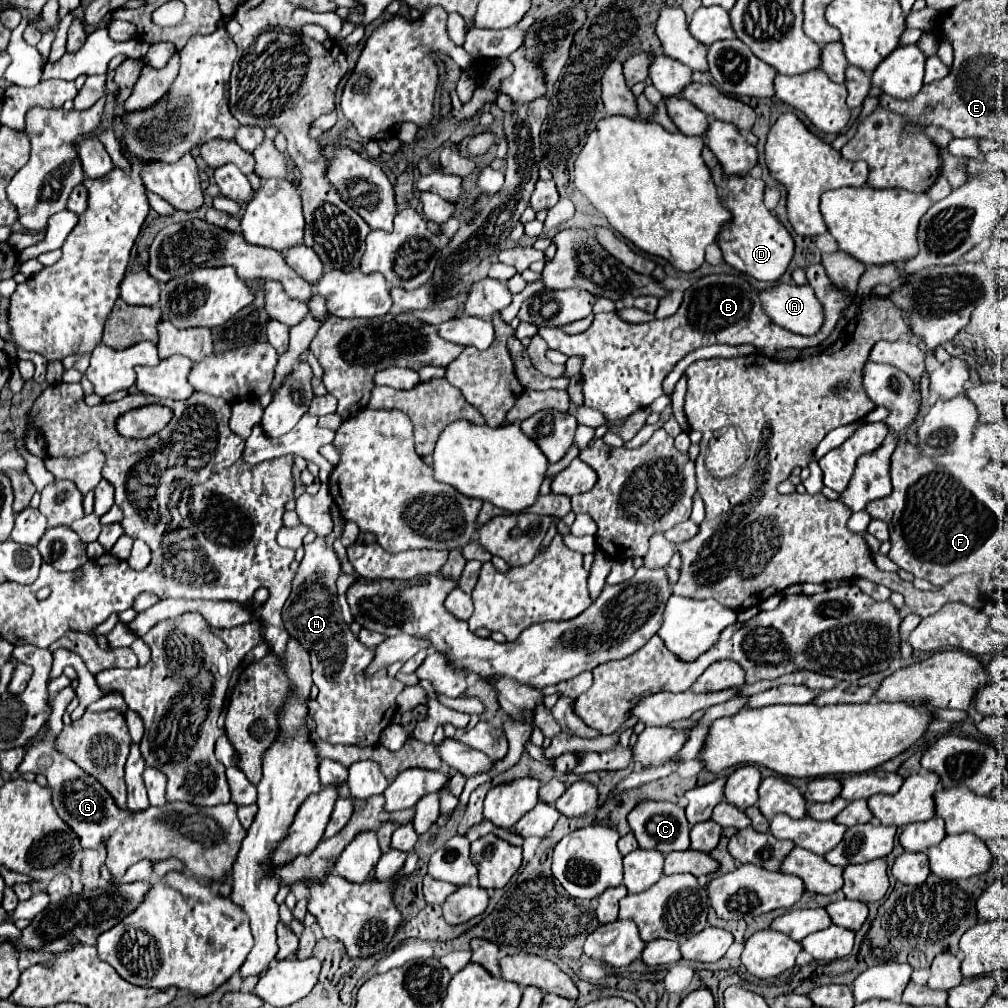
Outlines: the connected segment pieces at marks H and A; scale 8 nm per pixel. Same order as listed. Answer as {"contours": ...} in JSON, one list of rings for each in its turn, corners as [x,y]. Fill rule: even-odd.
{"contours":[[[[316,538],[312,544],[304,546],[306,554],[300,562],[298,572],[294,574],[292,580],[292,592],[288,602],[284,604],[282,610],[282,620],[292,638],[296,638],[308,652],[312,660],[312,678],[314,684],[320,688],[318,694],[318,710],[312,714],[312,720],[316,724],[314,734],[316,738],[328,742],[328,744],[344,744],[344,746],[376,746],[380,742],[382,730],[390,724],[392,716],[396,714],[396,696],[402,692],[404,684],[398,682],[396,678],[390,678],[386,674],[386,668],[372,674],[372,678],[364,678],[364,670],[368,662],[372,662],[374,650],[360,644],[358,638],[352,634],[350,626],[342,620],[340,614],[340,604],[338,604],[338,590],[336,590],[336,580],[342,572],[340,568],[340,558],[336,556],[334,548],[326,544],[324,538]]],[[[780,284],[772,290],[760,292],[760,300],[766,314],[778,326],[794,334],[818,334],[820,326],[824,324],[824,310],[810,286]]]]}

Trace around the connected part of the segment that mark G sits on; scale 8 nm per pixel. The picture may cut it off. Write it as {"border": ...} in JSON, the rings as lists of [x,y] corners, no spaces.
{"border":[[[68,686],[52,698],[52,714],[48,720],[48,732],[44,738],[36,740],[18,766],[18,772],[34,772],[44,774],[48,778],[48,786],[52,790],[52,804],[58,816],[76,832],[82,848],[96,848],[102,840],[108,844],[108,868],[120,878],[126,870],[140,862],[162,862],[168,858],[178,858],[184,862],[186,870],[192,872],[200,882],[212,884],[230,876],[234,858],[240,850],[246,830],[238,822],[236,804],[220,804],[212,808],[192,806],[188,802],[168,802],[166,806],[150,806],[140,814],[132,814],[128,810],[120,810],[112,796],[102,788],[102,784],[80,770],[70,758],[60,754],[54,746],[62,726],[62,714],[66,706],[74,698],[74,690]]]}

